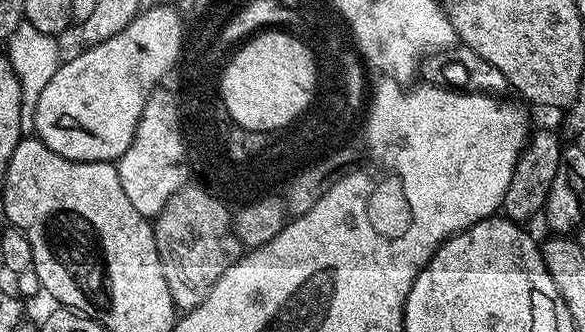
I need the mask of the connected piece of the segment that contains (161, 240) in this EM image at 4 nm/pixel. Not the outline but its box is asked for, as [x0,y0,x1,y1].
[154,191,245,313]

